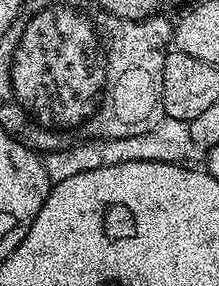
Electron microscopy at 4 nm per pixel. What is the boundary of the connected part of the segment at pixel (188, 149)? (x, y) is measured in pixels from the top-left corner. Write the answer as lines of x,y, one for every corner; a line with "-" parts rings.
163,118
160,125
151,127
143,135
111,139
110,141
86,141
60,151
49,151
44,154
45,170
50,182
56,183
63,179
71,179
71,175
83,175
83,171
95,171
95,167
111,167
119,163
139,163
140,161
158,161
159,163
188,162
188,157
195,153
188,121

